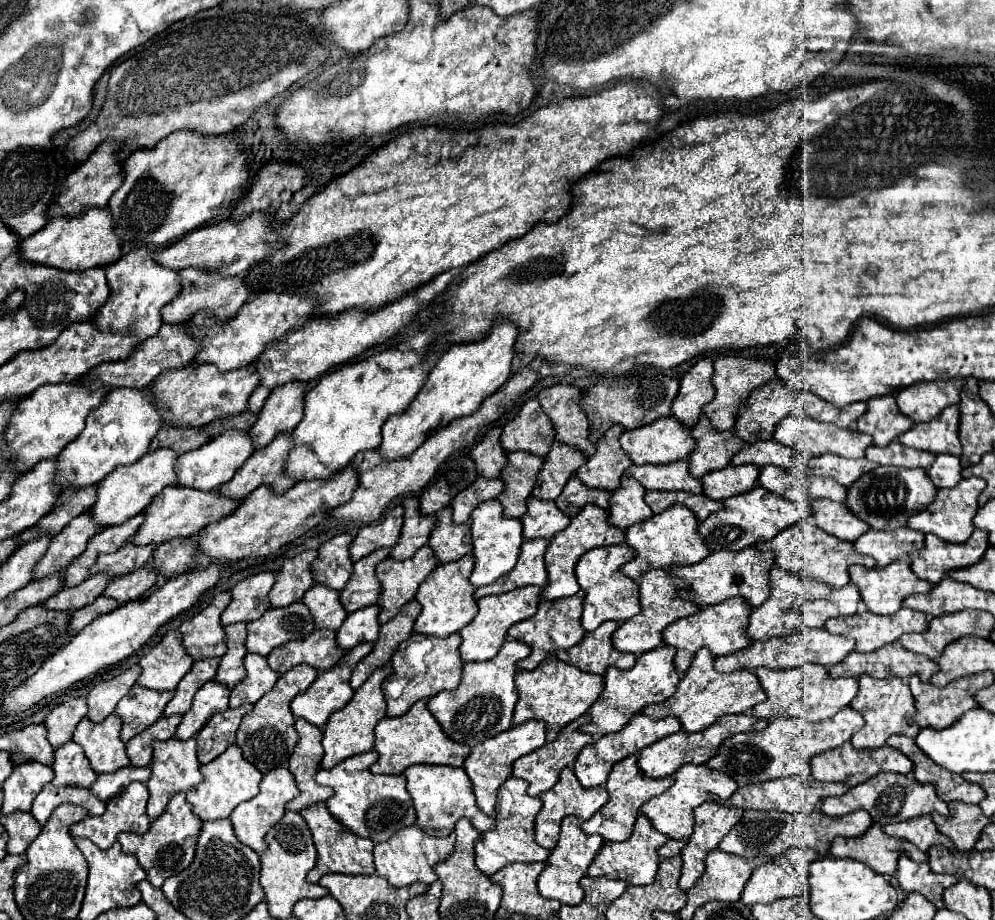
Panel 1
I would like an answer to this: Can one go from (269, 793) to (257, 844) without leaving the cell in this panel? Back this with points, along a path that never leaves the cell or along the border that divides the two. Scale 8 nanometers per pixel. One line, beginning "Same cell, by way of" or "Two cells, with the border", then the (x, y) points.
Same cell, by way of (252, 805)

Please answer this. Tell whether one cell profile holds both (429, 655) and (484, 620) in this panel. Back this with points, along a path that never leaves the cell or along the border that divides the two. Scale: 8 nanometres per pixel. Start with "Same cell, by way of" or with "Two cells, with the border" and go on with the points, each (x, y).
Two cells, with the border (459, 633), (459, 635), (462, 637), (462, 643), (460, 644), (458, 650), (460, 651), (460, 658), (463, 660), (463, 663)

